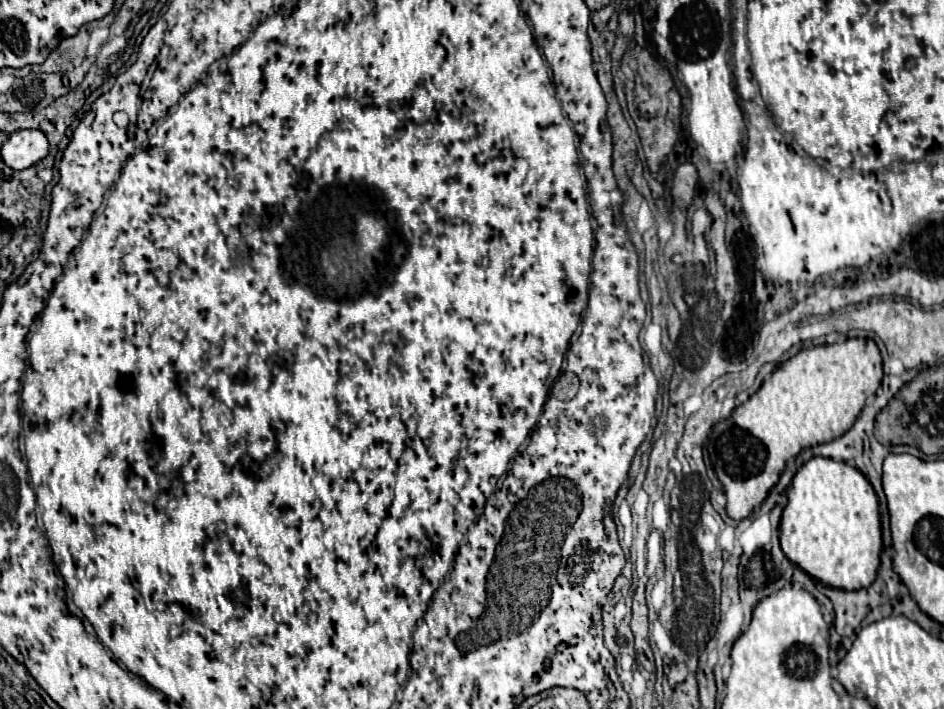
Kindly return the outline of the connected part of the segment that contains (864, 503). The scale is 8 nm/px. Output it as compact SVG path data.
M811 458L795 474L789 492L789 504L781 516L781 548L785 556L805 570L815 580L843 590L859 590L873 584L879 570L879 554L883 548L881 540L881 518L879 502L871 482L853 466L831 458Z

